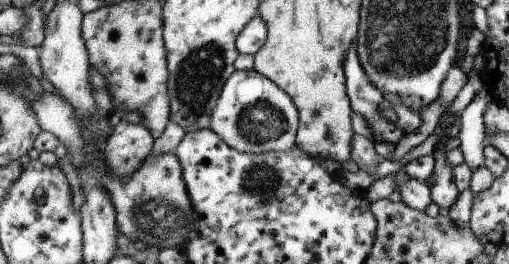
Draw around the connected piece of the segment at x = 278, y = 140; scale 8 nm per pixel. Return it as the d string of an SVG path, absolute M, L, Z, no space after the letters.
M236 70L224 85L218 105L212 111L212 127L229 146L241 152L264 153L272 149L292 149L297 143L299 107L275 81L254 70Z

